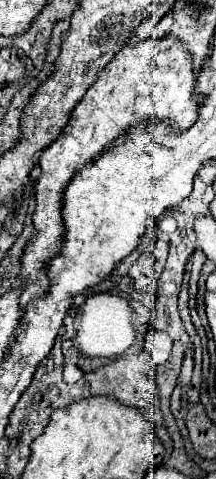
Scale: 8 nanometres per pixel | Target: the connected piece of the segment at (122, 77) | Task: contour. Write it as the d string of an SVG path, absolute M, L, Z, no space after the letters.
M174 37L158 41L148 39L136 45L126 45L120 53L116 53L108 67L98 73L96 83L86 91L82 101L70 113L70 121L62 135L42 151L38 161L42 171L34 187L36 211L32 215L36 231L26 243L22 269L18 273L18 281L22 283L20 309L26 309L32 299L48 295L46 267L60 253L60 239L66 233L62 221L62 195L78 169L100 157L112 145L122 145L130 133L136 133L136 129L166 125L166 131L170 133L186 131L198 117L198 105L190 99L194 83L192 57Z

